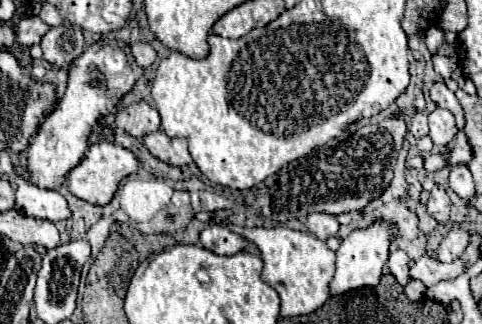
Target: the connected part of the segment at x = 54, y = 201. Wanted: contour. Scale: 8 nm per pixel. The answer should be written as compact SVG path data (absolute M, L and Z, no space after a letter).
M19 180L17 184L17 210L31 218L45 218L51 222L67 220L71 216L65 198L59 192L43 190L33 186L27 180Z

